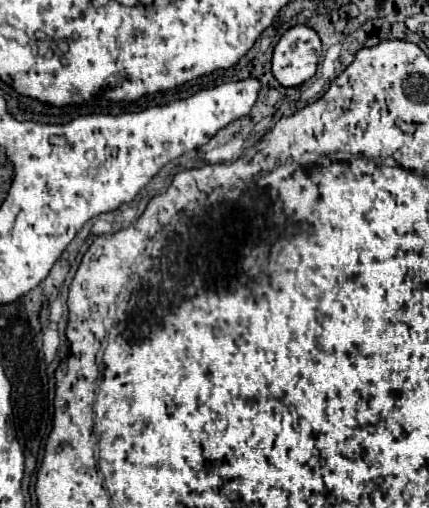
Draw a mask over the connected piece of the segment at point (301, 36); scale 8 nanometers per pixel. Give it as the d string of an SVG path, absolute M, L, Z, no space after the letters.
M295 25L283 33L273 51L273 75L283 87L297 87L311 79L321 57L321 39L309 25Z

